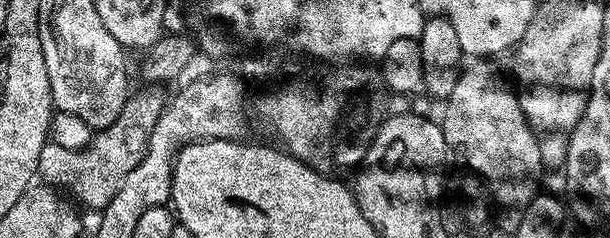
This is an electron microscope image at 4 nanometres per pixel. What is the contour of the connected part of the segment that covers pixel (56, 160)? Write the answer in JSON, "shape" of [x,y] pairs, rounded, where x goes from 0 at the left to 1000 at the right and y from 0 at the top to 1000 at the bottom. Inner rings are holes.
{"shape":[[[244,357],[236,374],[239,382],[231,382],[226,399],[213,395],[195,492],[189,492],[179,534],[164,538],[136,626],[103,626],[103,609],[77,592],[70,609],[70,643],[64,643],[61,735],[66,765],[108,824],[121,819],[139,870],[170,878],[182,828],[189,828],[195,777],[202,777],[208,727],[215,727],[215,710],[234,676],[248,559],[270,462],[274,399],[264,387],[269,378],[257,357]]]}

